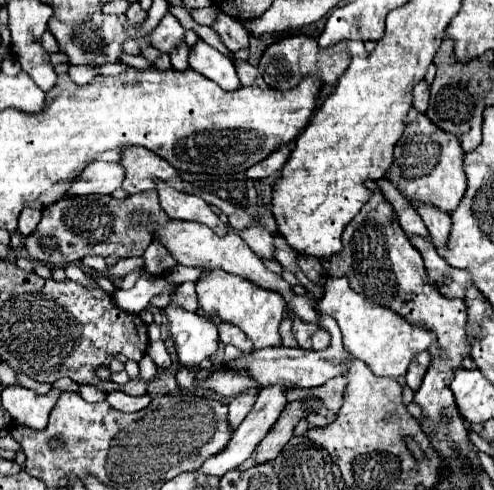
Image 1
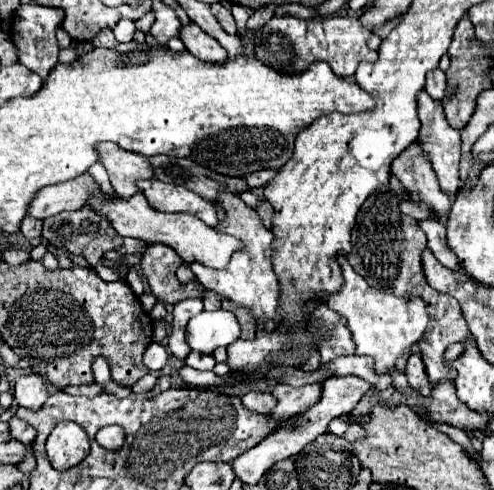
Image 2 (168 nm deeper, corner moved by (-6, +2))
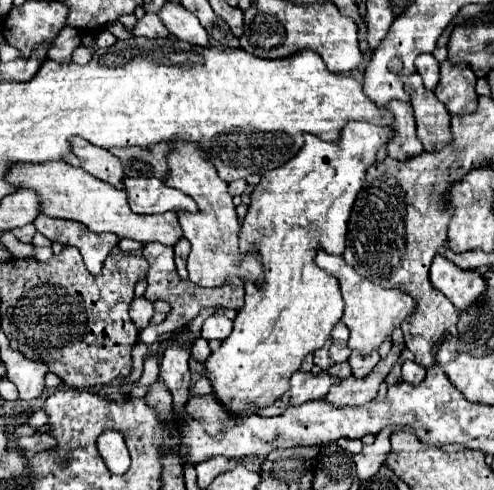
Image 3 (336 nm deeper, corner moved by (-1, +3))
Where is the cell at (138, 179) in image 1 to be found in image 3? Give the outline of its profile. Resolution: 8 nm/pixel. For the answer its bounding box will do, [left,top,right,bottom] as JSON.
[72,138,124,188]

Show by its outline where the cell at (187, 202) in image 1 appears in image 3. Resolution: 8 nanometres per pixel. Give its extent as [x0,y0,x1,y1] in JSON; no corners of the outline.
[124,178,198,214]

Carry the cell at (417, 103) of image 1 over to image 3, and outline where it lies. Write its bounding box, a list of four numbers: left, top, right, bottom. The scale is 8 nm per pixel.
[416,54,440,90]

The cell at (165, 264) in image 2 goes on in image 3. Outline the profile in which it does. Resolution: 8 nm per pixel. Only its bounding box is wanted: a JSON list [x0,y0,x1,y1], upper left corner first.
[140,242,244,344]

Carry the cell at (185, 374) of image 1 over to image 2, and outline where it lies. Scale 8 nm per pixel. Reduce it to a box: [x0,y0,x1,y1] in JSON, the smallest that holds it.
[185,351,215,371]

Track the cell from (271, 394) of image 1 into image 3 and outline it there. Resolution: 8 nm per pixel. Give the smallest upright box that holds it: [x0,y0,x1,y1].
[290,372,338,406]

